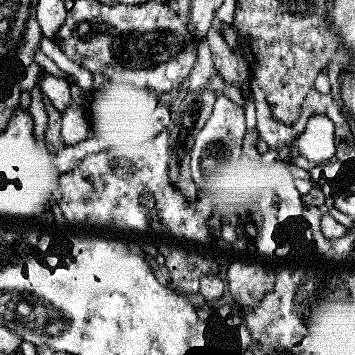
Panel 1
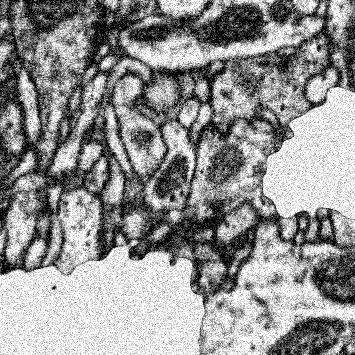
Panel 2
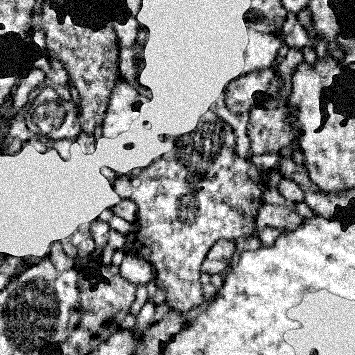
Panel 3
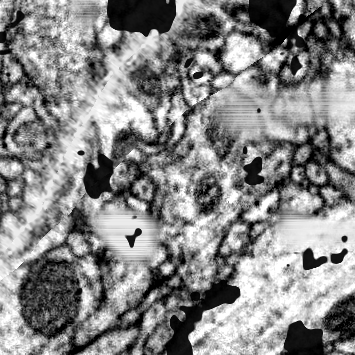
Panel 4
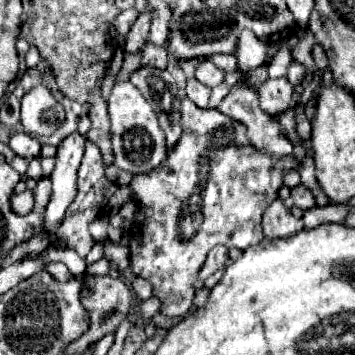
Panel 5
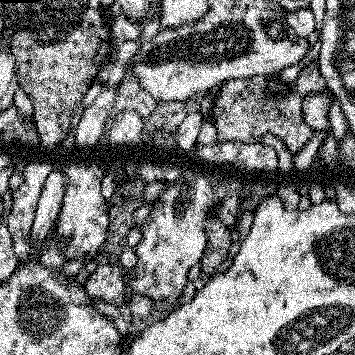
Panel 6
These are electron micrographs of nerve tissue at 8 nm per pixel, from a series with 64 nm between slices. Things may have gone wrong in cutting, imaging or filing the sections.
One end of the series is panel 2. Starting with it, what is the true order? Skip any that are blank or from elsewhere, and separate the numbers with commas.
2, 6, 1, 5, 4, 3

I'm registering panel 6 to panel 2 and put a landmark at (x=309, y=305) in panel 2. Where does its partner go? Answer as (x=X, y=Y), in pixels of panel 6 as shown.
(x=311, y=290)

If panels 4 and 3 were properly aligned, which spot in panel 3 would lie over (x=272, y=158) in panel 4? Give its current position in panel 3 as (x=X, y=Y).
(x=253, y=179)

